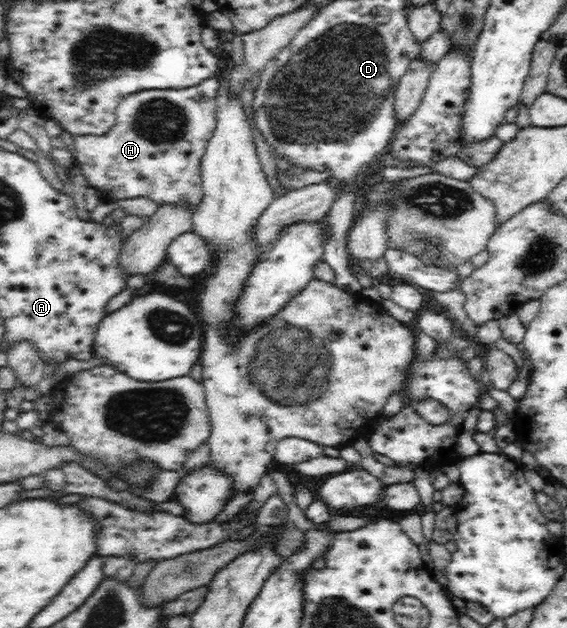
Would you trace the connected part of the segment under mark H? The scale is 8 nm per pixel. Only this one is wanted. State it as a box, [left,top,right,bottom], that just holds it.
[74,78,218,213]

